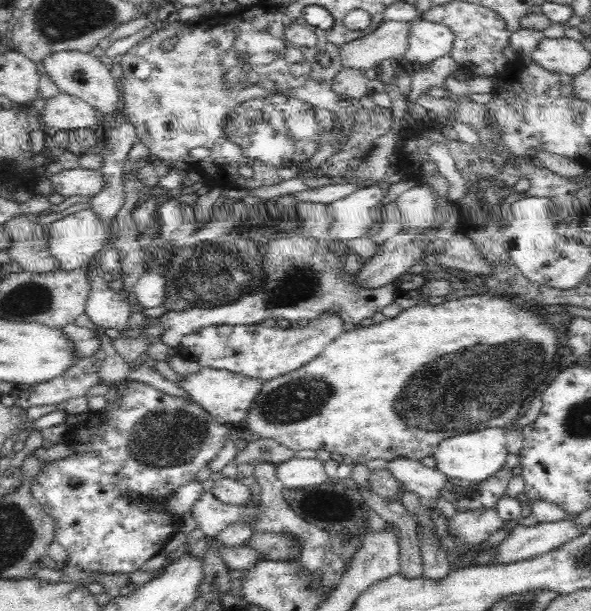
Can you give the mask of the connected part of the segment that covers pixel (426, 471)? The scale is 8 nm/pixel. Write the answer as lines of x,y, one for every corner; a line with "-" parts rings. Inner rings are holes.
396,458
388,462
386,469
402,483
404,491
416,494
430,504
440,499
442,490
450,486
450,478
438,468
426,467
418,460

